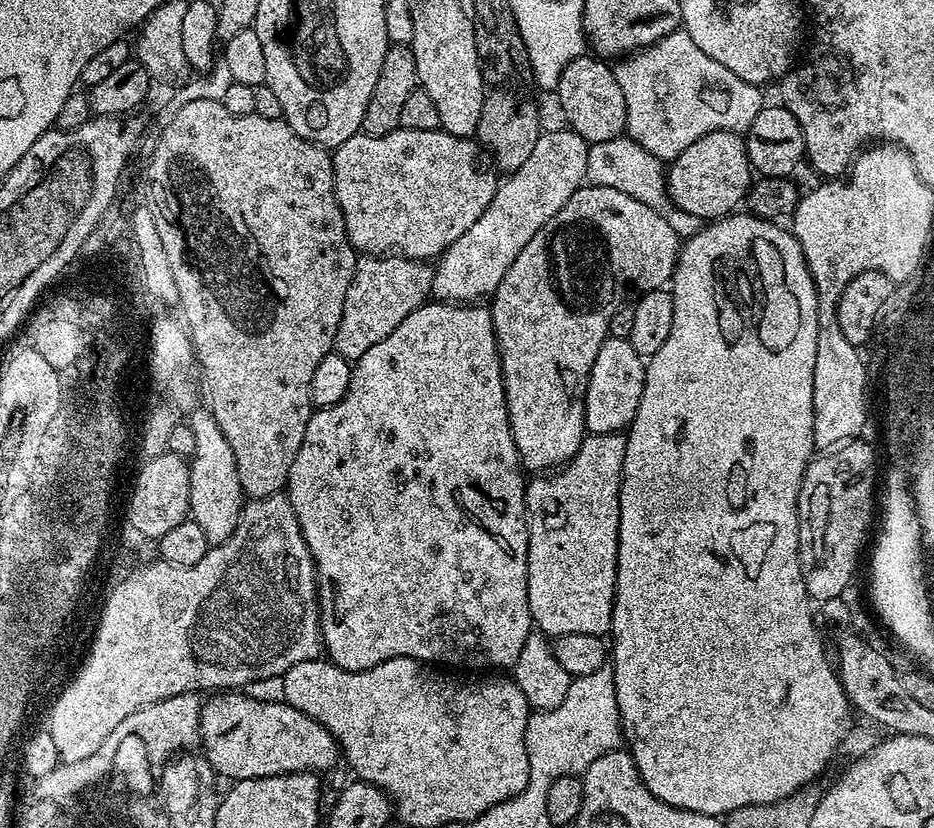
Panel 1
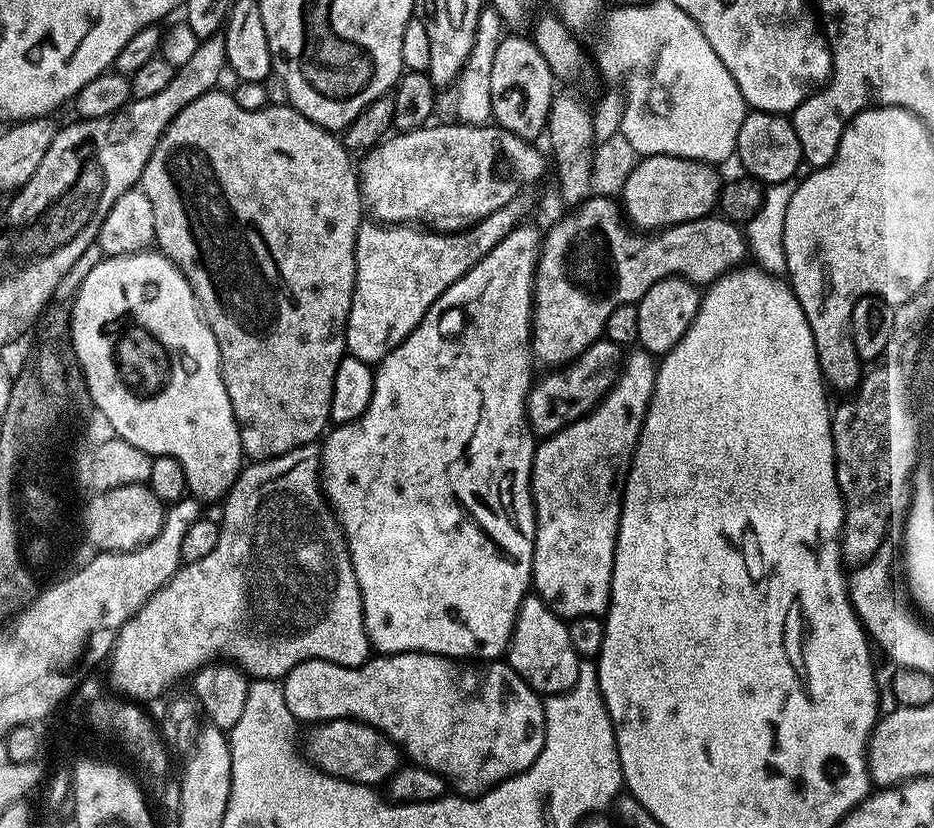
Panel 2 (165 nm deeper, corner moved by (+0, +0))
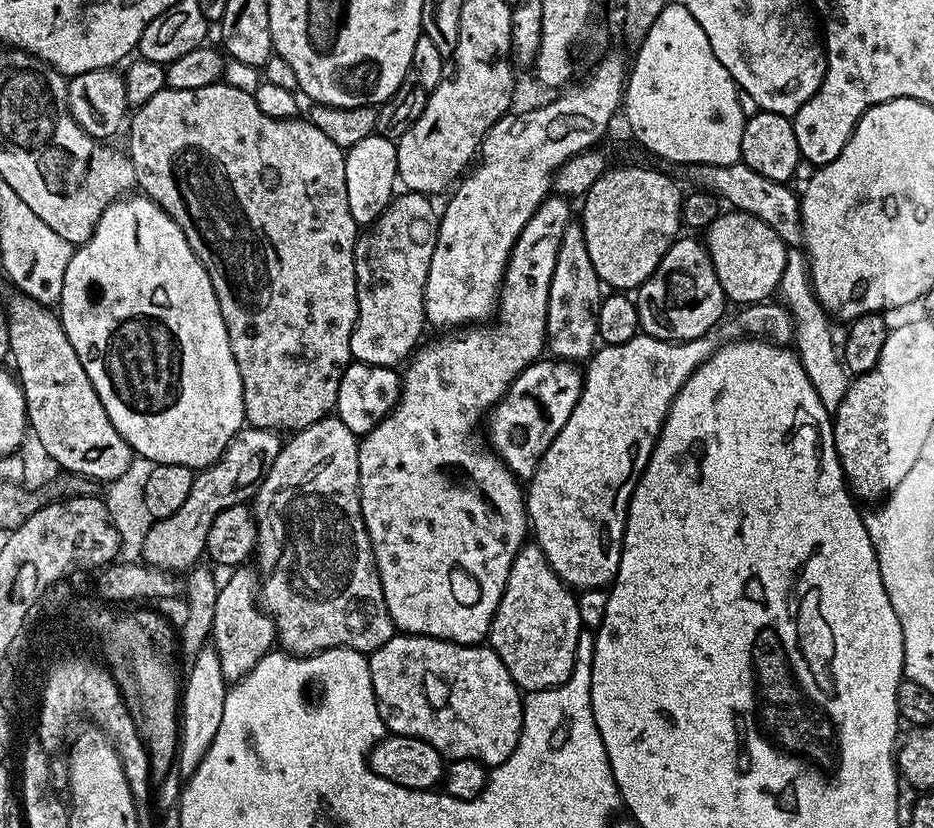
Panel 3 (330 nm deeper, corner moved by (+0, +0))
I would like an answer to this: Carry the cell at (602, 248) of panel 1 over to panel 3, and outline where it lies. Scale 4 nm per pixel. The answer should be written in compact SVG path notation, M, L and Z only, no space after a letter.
M724 210L703 233L702 243L708 249L724 295L731 303L733 300L736 306L762 304L777 295L776 287L782 280L790 249L766 222L745 212Z

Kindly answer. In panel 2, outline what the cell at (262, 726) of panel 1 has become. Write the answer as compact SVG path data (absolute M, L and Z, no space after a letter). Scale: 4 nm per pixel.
M326 720L317 723L308 732L306 752L313 764L322 771L349 780L355 784L380 786L396 775L402 764L402 753L395 742L377 728L359 720Z

